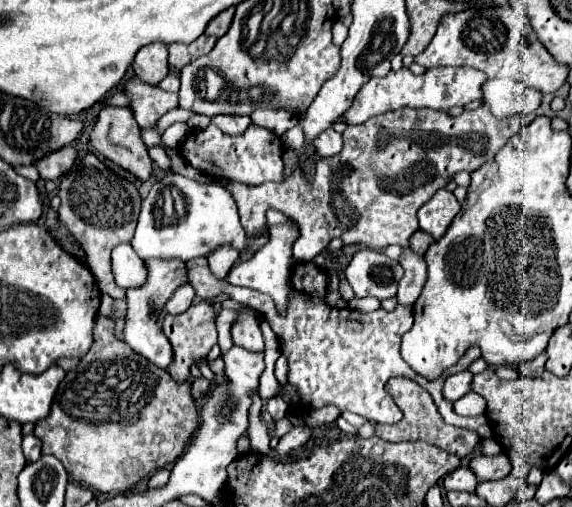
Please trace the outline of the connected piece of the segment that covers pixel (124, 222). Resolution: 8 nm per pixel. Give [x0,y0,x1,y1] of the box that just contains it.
[59,153,141,299]

